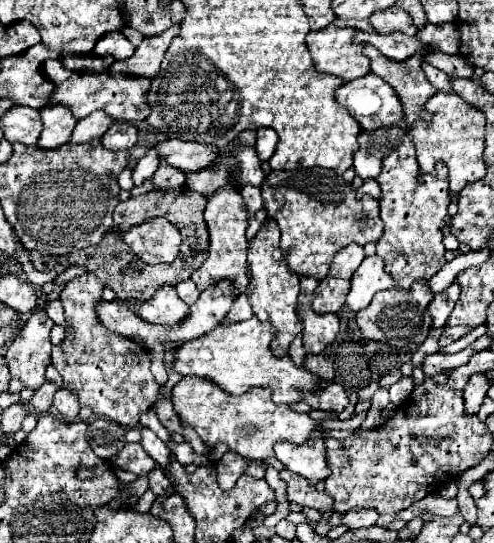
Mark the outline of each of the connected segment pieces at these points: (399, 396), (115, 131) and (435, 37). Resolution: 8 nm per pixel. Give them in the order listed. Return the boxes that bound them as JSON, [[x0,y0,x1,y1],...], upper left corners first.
[[389,376,415,406],[101,122,137,150],[417,22,461,54]]

